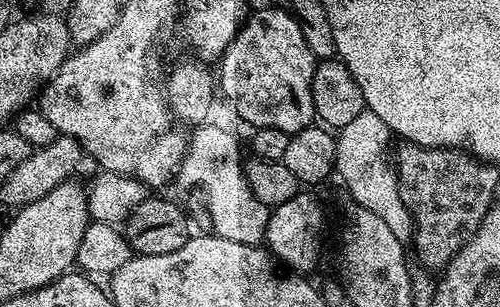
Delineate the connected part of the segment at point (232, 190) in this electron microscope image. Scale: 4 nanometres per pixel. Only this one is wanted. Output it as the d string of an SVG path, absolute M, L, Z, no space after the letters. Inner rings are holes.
M212 123L193 129L187 153L176 175L176 184L184 190L194 187L202 190L215 235L234 242L245 242L246 245L261 245L271 209L254 197L245 180L244 158L240 156L237 138L230 131Z

